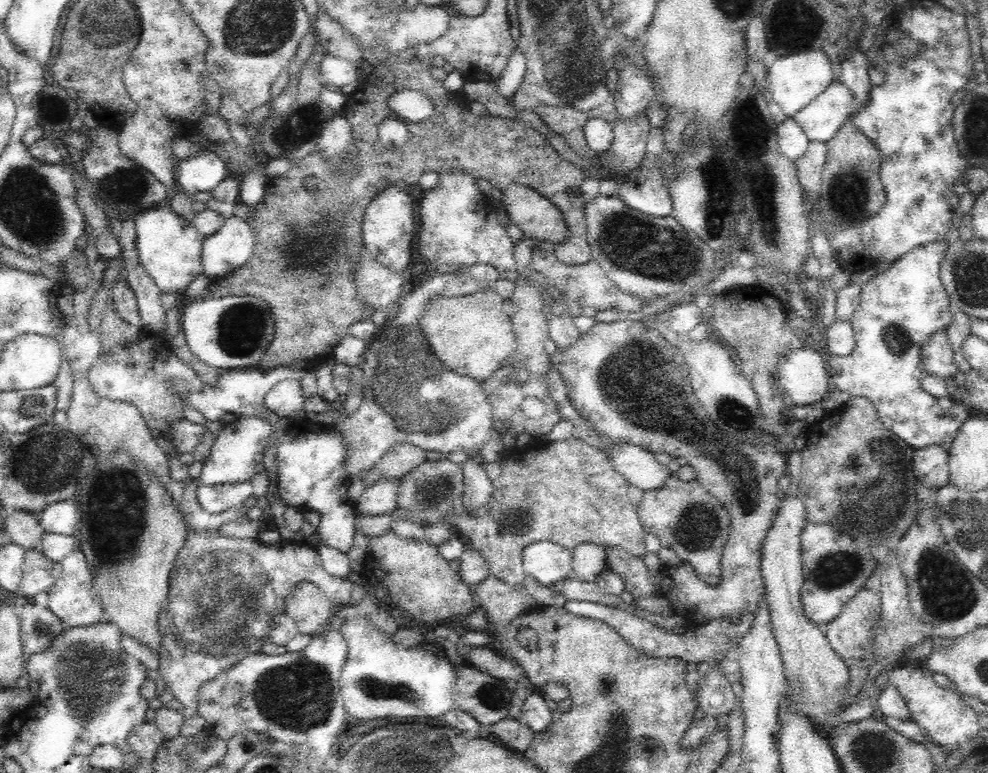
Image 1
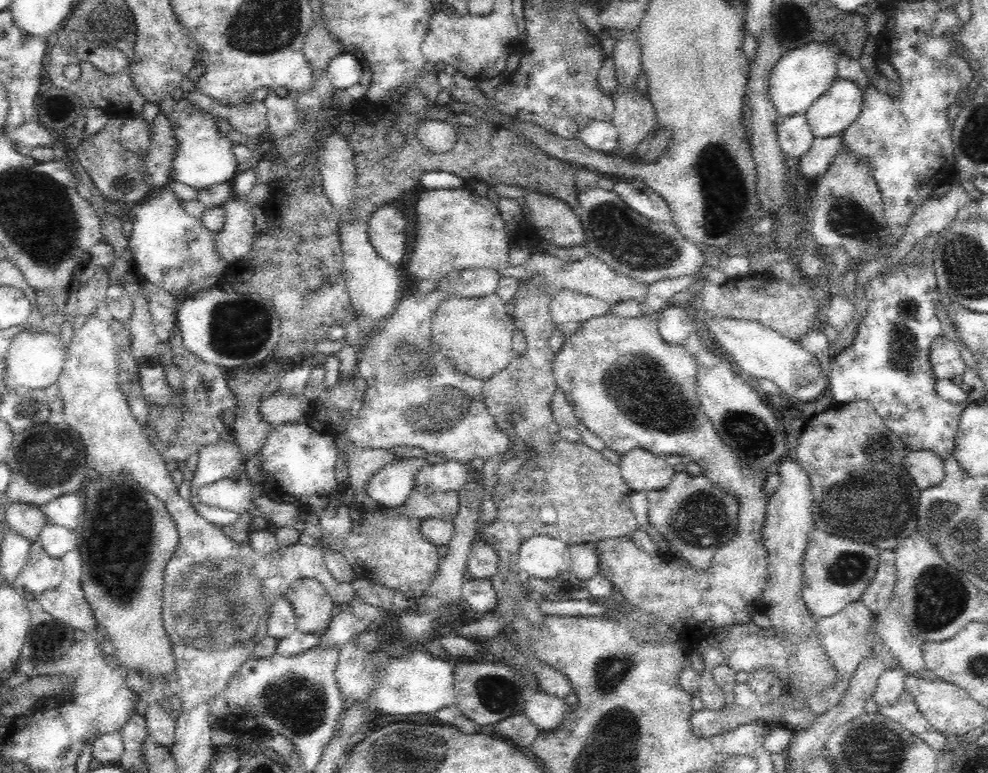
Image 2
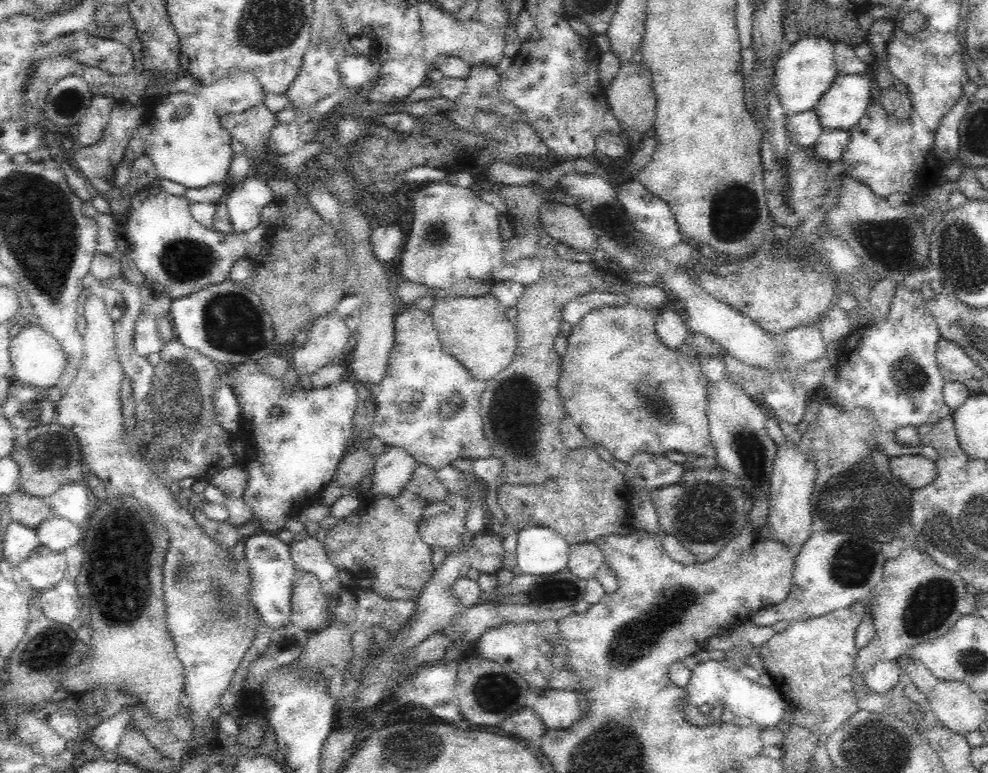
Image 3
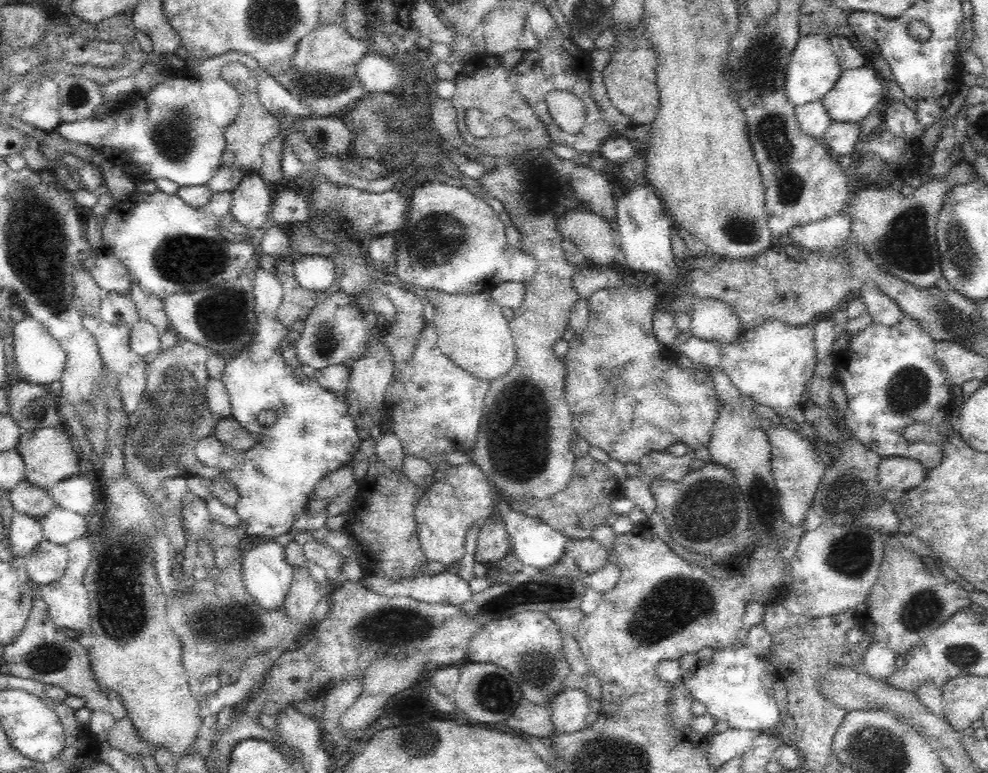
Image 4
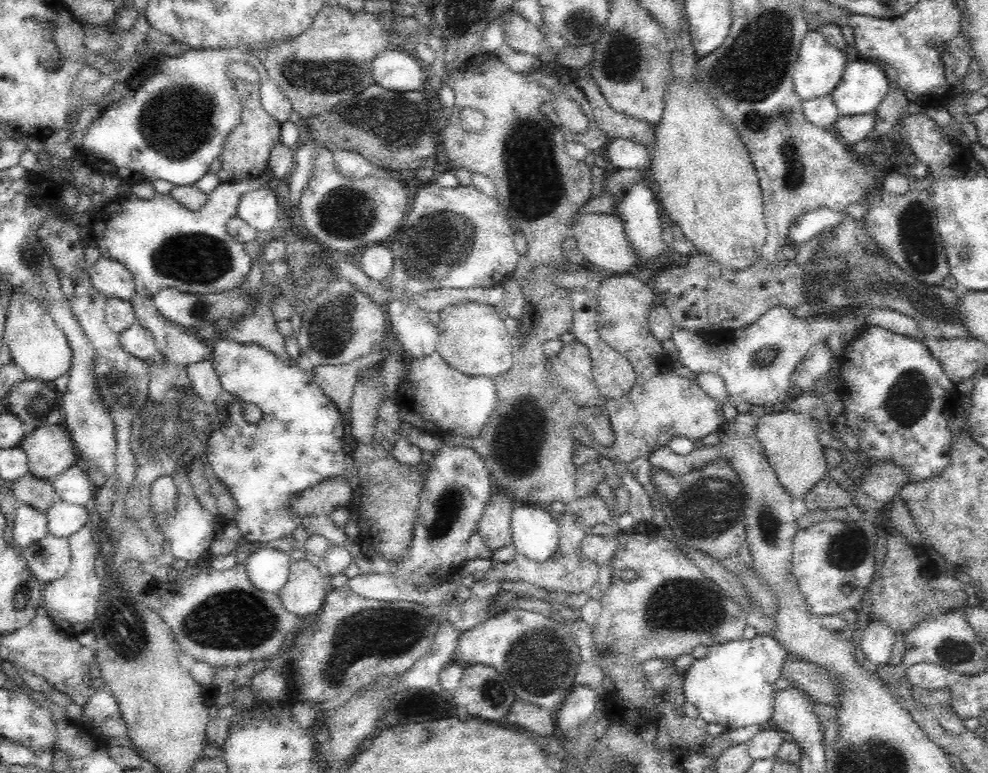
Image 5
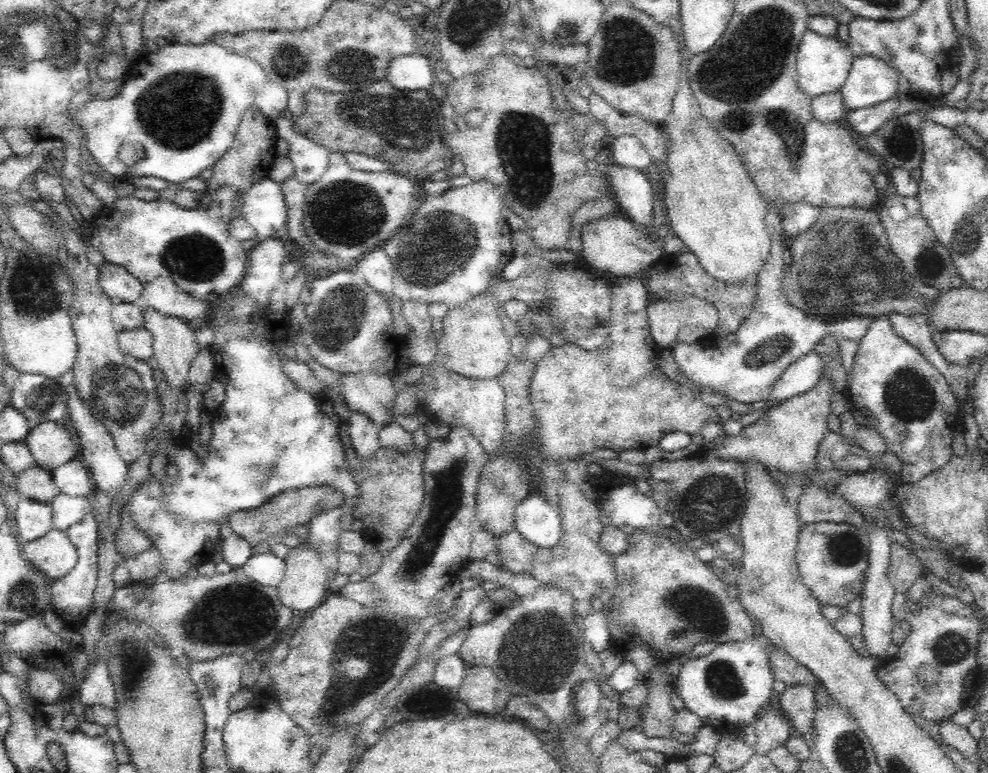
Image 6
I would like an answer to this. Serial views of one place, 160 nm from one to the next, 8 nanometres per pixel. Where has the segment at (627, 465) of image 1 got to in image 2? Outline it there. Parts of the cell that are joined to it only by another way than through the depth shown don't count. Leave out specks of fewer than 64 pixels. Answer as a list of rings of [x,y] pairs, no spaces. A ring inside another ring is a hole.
[[[634,448],[621,455],[622,478],[633,491],[656,491],[670,484],[675,471],[663,458],[642,448]]]

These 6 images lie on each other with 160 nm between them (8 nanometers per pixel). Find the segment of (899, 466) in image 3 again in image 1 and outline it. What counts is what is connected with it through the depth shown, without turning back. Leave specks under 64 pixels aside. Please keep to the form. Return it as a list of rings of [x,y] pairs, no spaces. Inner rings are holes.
[[[940,445],[915,449],[912,466],[917,480],[930,488],[939,489],[950,482],[949,451]]]

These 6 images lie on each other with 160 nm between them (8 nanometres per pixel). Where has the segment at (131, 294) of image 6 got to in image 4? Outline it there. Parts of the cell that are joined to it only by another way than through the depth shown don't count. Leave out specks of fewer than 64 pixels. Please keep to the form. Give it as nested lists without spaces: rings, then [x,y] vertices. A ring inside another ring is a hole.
[[[100,250],[94,252],[96,254],[96,264],[90,272],[96,285],[103,292],[114,291],[120,294],[129,294],[132,283],[126,266],[111,253]]]

